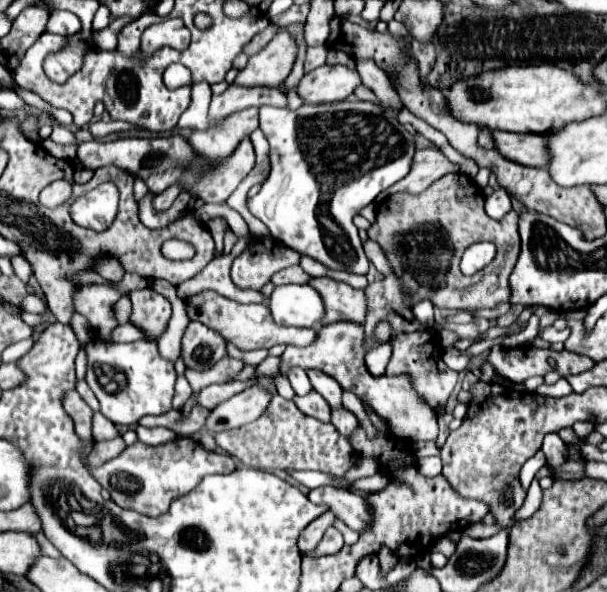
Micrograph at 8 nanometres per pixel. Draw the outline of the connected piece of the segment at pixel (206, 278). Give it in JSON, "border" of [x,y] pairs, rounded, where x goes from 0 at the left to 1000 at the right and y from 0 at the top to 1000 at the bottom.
{"border":[[[361,432],[354,439],[348,439],[334,456],[331,466],[321,466],[318,473],[308,473],[305,480],[292,483],[292,500],[298,507],[305,507],[305,500],[318,500],[325,493],[334,490],[351,490],[361,493],[364,500],[374,500],[381,507],[400,510],[400,514],[443,514],[443,502],[430,493],[417,493],[417,490],[394,490],[384,483],[381,470],[377,470],[377,446],[384,443],[384,432]]]}

